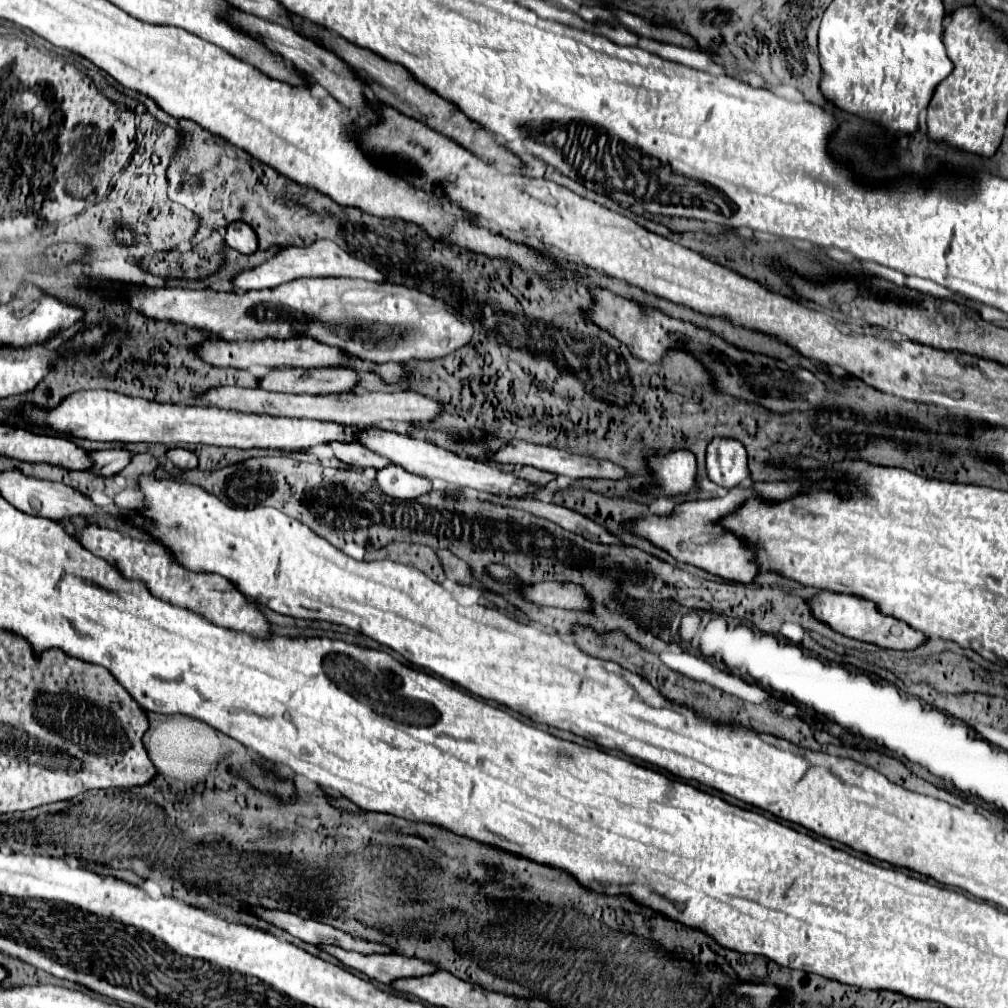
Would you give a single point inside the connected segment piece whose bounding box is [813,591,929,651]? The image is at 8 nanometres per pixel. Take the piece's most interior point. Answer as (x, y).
(854, 617)

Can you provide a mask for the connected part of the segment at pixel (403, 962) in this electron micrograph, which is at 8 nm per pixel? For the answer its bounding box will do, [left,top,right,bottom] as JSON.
[317,945,435,985]

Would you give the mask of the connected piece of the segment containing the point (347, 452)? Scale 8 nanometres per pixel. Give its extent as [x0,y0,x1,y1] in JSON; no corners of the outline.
[329,443,387,469]

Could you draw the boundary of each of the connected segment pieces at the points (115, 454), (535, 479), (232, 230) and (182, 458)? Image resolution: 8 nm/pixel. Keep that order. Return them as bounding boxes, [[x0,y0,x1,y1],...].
[[87,451,131,477],[513,467,555,485],[225,221,257,255],[165,447,197,471]]

